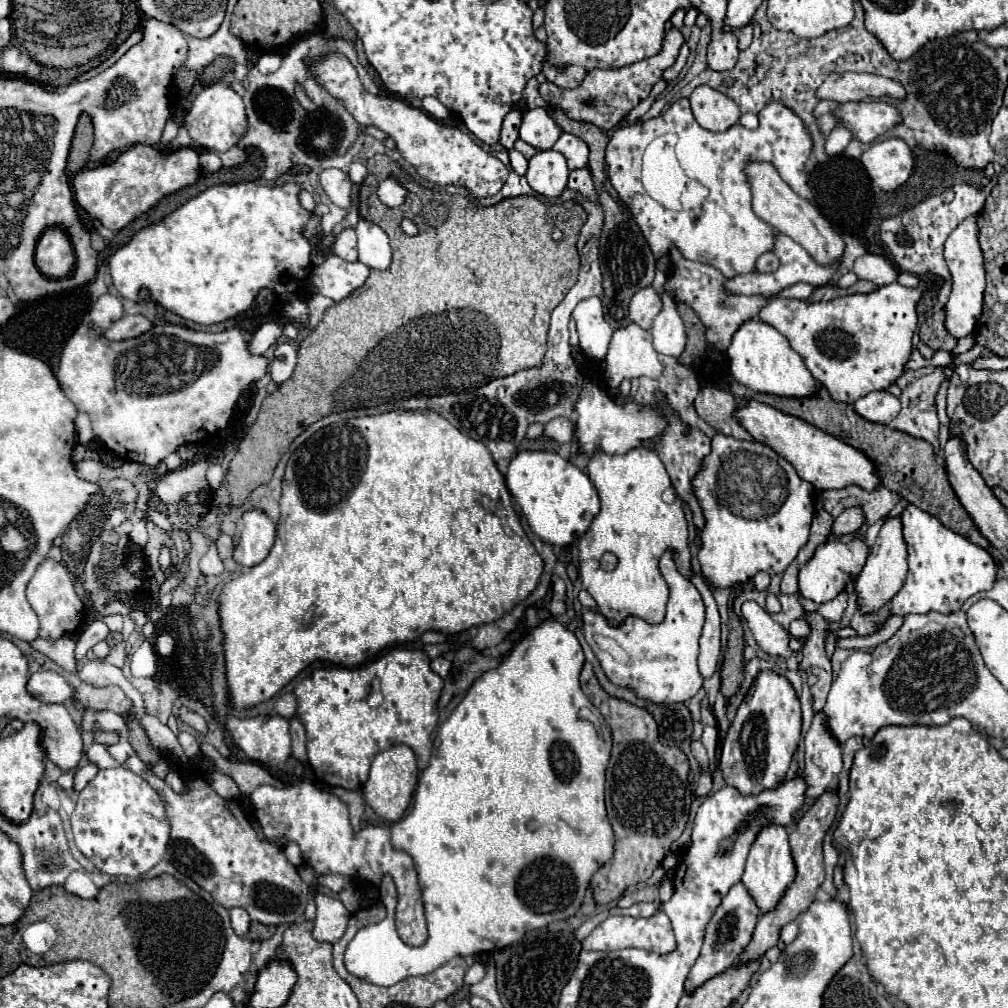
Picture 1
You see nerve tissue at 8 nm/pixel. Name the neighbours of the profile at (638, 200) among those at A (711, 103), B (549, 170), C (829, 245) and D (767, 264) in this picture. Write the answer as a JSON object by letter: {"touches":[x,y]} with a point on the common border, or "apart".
{"A":{"touches":[706,128]},"B":"apart","C":{"touches":[781,178]},"D":{"touches":[759,257]}}

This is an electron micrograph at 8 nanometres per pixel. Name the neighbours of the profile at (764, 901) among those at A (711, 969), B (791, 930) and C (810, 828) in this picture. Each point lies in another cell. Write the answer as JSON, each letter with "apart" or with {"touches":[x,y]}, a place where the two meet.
{"A":{"touches":[751,896]},"B":"apart","C":{"touches":[793,877]}}

